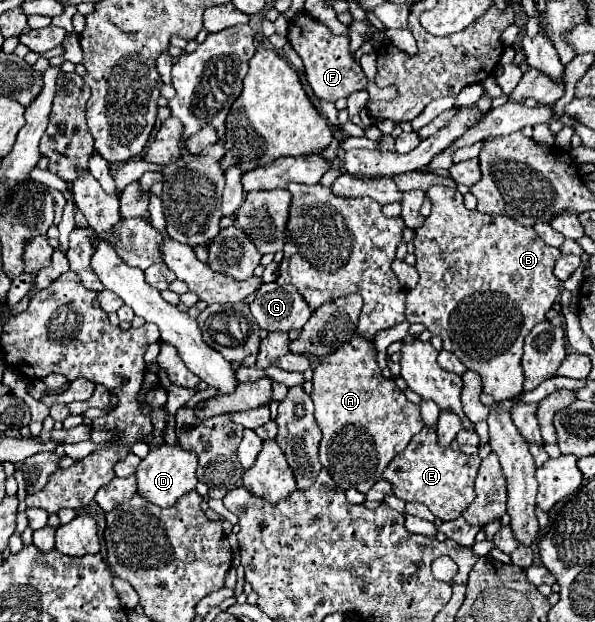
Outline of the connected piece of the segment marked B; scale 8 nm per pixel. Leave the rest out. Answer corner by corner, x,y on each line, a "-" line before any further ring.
432,186
428,192
432,202
432,214
416,230
414,254
420,280
406,296
406,320
420,322
432,334
444,340
444,348
460,358
468,370
476,370
482,376
484,392
494,396
496,402
510,400
522,394
522,346
530,330
546,320
546,310
552,308
560,294
560,280
554,276
554,262
560,258
560,250
552,248
540,238
532,226
522,226
514,218
482,214
464,206
462,194
454,188

